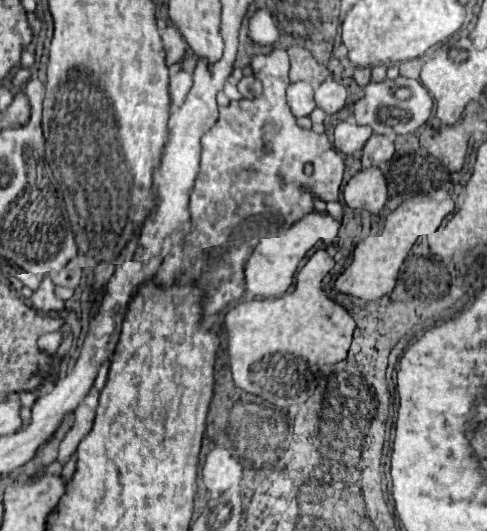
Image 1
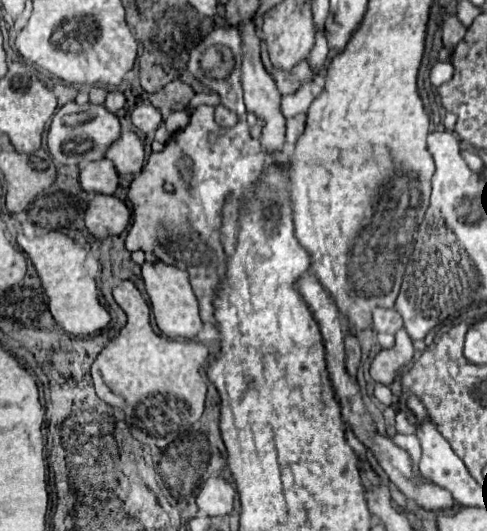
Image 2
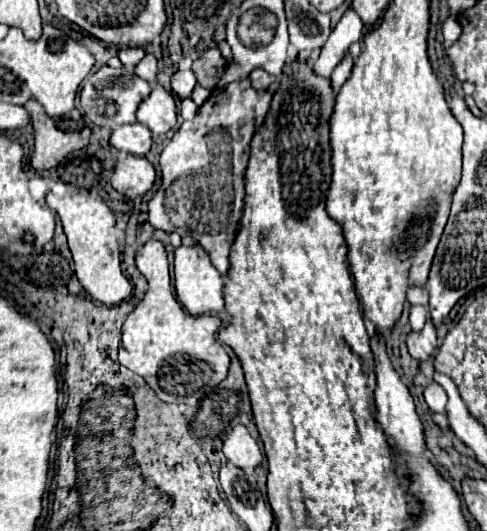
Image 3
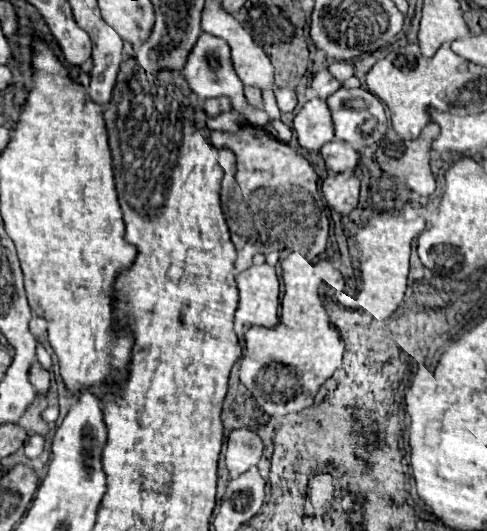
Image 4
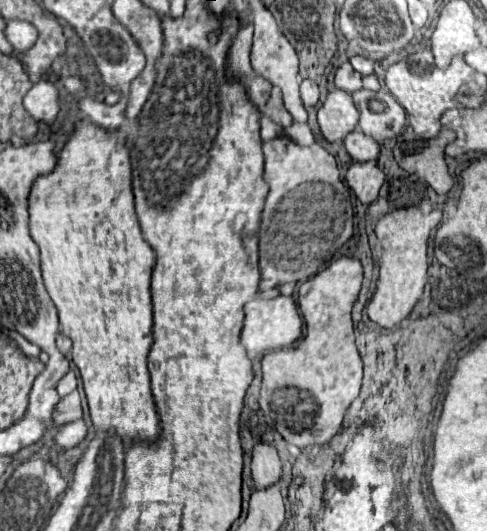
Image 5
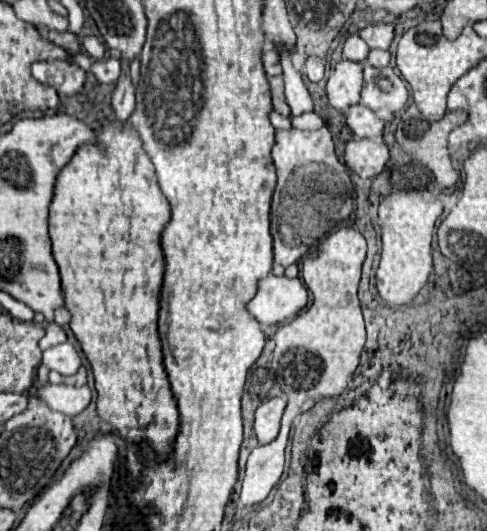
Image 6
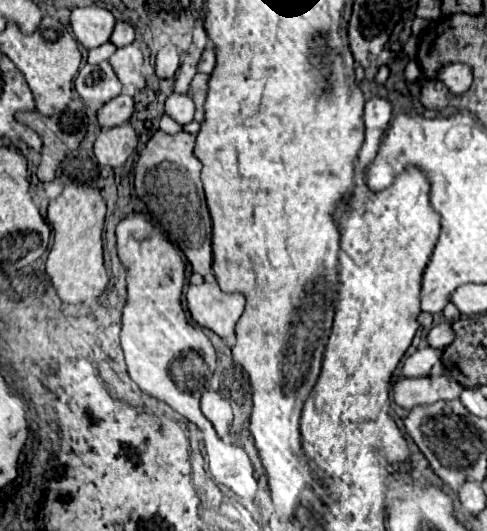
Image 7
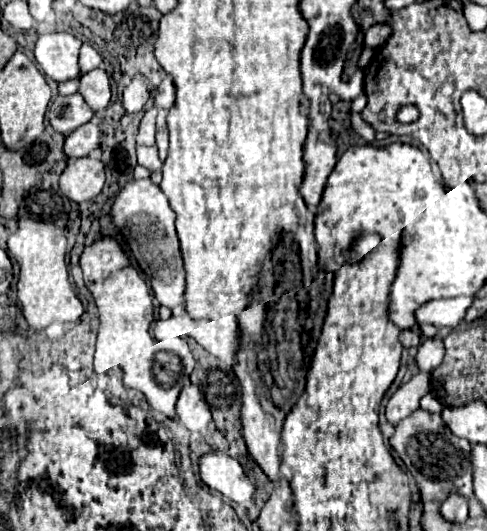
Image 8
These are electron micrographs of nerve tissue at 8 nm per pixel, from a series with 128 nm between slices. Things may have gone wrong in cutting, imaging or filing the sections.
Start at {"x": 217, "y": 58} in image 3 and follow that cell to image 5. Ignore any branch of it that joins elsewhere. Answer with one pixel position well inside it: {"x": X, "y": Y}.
{"x": 274, "y": 108}

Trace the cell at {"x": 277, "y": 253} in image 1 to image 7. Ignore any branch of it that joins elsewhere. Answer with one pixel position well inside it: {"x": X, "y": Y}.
{"x": 209, "y": 306}

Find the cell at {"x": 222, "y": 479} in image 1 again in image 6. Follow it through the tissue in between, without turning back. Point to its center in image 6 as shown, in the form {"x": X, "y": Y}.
{"x": 267, "y": 418}

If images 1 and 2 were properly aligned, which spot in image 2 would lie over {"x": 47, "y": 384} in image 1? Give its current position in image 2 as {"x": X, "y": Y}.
{"x": 401, "y": 428}

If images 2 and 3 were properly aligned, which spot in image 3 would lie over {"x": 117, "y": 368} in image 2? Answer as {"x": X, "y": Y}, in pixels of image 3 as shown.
{"x": 142, "y": 334}

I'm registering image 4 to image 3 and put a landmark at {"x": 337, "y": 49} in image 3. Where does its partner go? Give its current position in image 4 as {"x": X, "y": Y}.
{"x": 111, "y": 73}

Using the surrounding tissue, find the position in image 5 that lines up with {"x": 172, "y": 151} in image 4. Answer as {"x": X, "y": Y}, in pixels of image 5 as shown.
{"x": 204, "y": 164}

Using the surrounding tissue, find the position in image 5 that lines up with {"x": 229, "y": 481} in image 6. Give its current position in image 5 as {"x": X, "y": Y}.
{"x": 233, "y": 508}

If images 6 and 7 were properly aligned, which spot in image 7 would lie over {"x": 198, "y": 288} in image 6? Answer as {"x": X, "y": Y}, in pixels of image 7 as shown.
{"x": 289, "y": 291}

